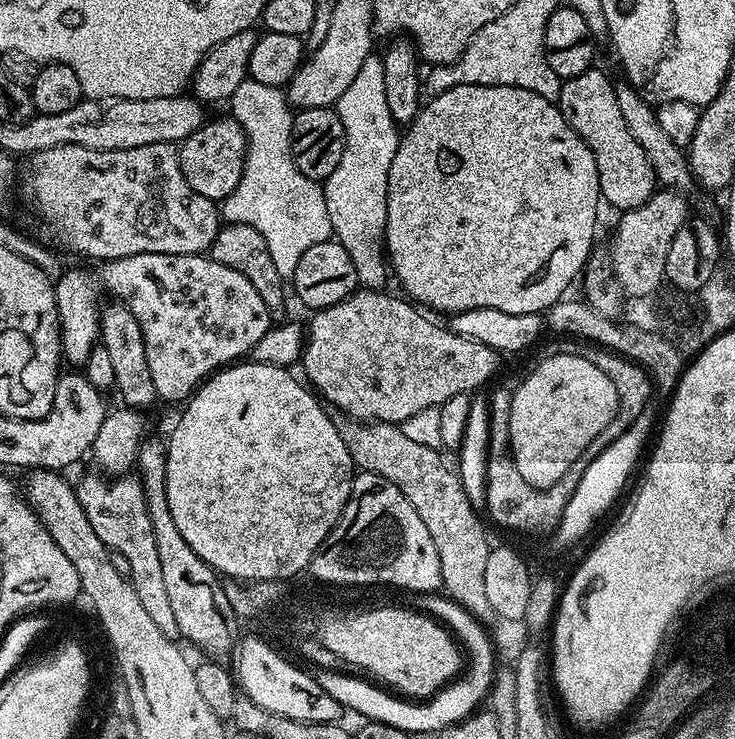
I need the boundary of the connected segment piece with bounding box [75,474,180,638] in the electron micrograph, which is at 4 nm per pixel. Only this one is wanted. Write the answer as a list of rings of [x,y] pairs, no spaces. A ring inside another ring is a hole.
[[[132,474],[115,478],[95,475],[84,476],[80,484],[75,485],[76,497],[78,502],[82,502],[82,510],[86,510],[90,527],[94,529],[94,534],[98,534],[98,538],[102,538],[109,552],[120,552],[126,557],[126,563],[130,566],[127,577],[132,581],[134,594],[138,594],[138,599],[150,613],[150,618],[154,618],[158,630],[167,636],[179,637],[178,622],[174,622],[174,609],[170,607],[170,597],[162,575],[162,561],[158,558],[158,546],[154,543],[154,526],[146,510],[143,484]]]

